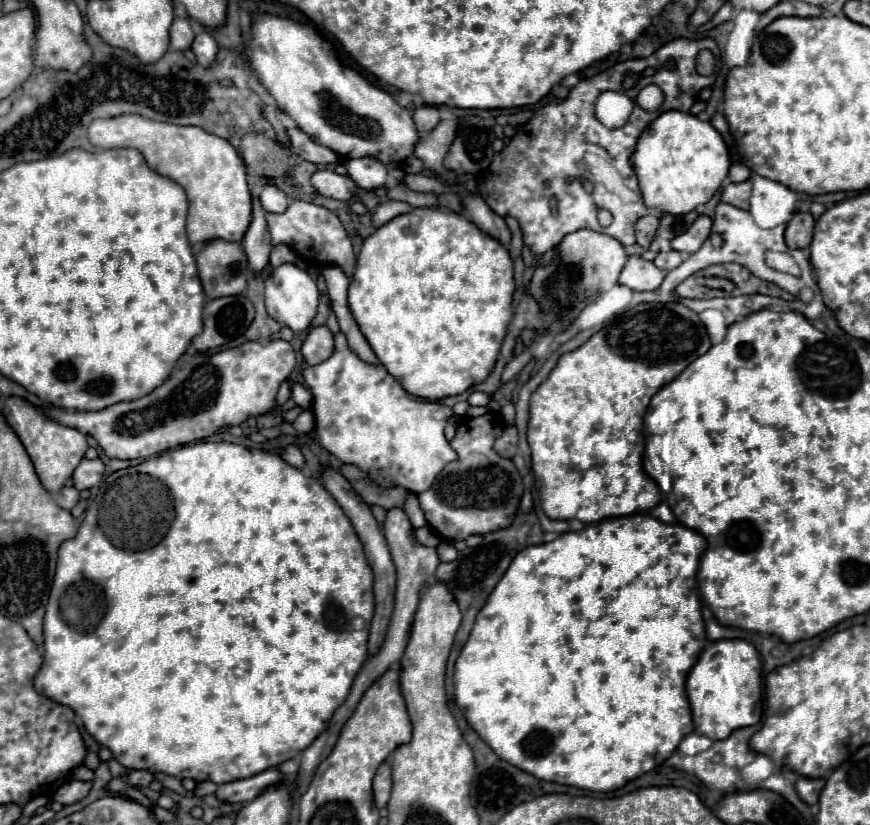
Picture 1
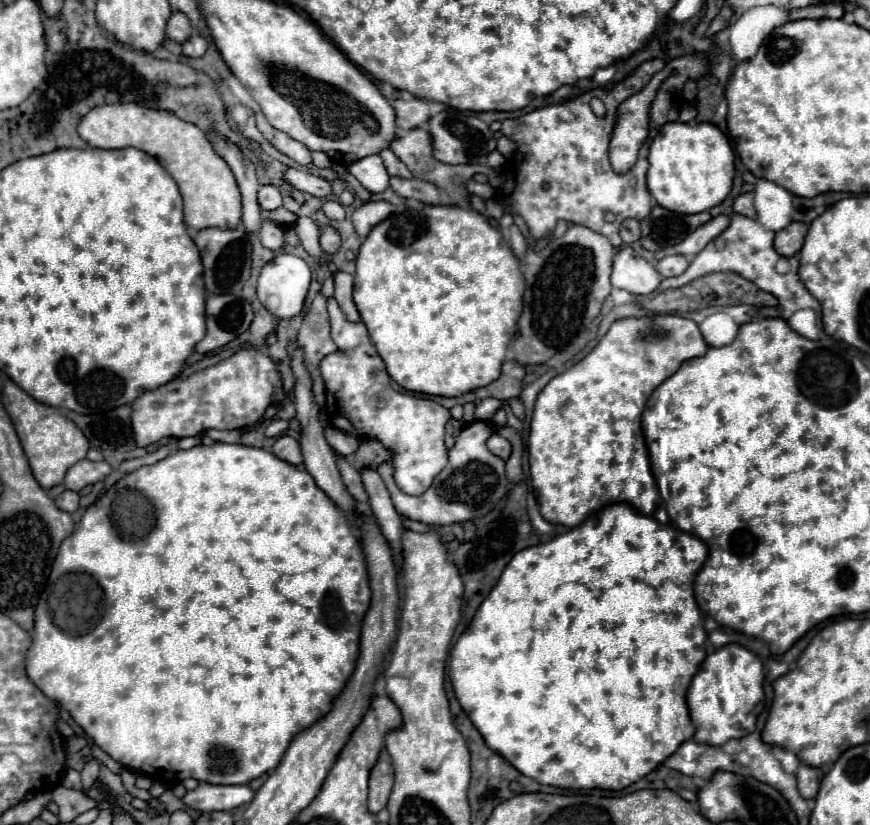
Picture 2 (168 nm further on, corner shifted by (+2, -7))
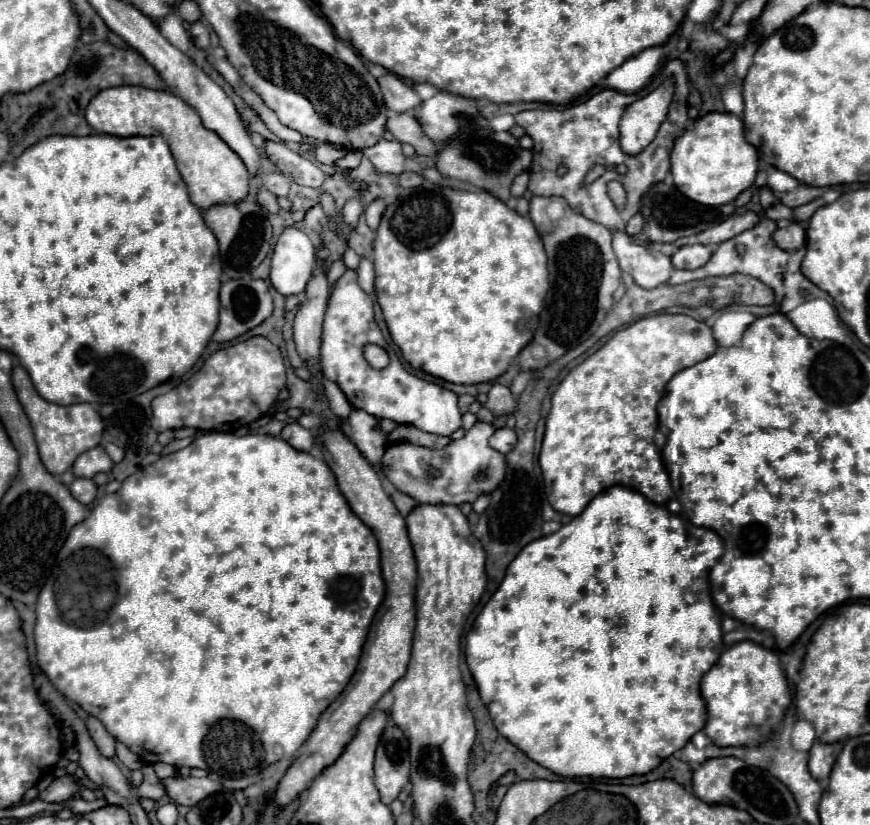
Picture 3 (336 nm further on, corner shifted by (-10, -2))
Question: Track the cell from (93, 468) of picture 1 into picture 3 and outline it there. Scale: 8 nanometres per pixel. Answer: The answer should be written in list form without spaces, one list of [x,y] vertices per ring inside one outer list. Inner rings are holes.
[[[99,445],[99,447],[93,447],[89,451],[85,451],[83,455],[77,457],[77,461],[73,463],[73,475],[75,477],[85,477],[85,479],[91,479],[93,475],[101,473],[101,471],[111,471],[113,469],[113,461],[111,457],[105,453],[105,449]]]

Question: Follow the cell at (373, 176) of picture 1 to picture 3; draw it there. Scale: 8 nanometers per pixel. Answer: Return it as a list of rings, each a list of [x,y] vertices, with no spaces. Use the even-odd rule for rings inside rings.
[[[381,139],[377,145],[365,149],[363,155],[373,163],[373,167],[379,173],[401,175],[405,171],[405,165],[407,165],[407,157],[401,153],[401,143],[399,141]]]

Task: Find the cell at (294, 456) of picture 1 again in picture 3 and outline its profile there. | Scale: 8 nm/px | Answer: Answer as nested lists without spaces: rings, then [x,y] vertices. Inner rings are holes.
[[[289,423],[289,425],[285,425],[285,429],[281,431],[281,437],[283,437],[291,447],[295,447],[297,451],[305,451],[305,453],[309,453],[311,447],[313,447],[313,443],[315,443],[313,433],[311,433],[309,429],[301,427],[299,423]]]

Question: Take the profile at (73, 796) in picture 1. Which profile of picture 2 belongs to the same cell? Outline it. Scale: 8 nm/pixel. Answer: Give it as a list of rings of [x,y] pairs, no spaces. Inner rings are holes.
[[[89,760],[83,770],[81,770],[81,778],[83,778],[83,788],[89,790],[93,786],[93,782],[97,780],[99,776],[99,762],[97,760]]]

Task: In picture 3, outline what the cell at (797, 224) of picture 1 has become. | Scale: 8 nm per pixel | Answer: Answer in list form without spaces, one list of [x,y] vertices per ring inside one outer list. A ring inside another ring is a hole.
[[[791,223],[789,227],[777,229],[773,235],[775,243],[785,251],[795,251],[795,249],[805,247],[805,237],[807,237],[807,233],[805,233],[803,223]]]

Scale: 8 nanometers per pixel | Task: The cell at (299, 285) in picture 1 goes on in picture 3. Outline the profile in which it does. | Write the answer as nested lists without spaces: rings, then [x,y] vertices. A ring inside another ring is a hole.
[[[285,229],[271,259],[271,285],[285,297],[301,295],[313,277],[317,259],[311,239],[299,229]]]

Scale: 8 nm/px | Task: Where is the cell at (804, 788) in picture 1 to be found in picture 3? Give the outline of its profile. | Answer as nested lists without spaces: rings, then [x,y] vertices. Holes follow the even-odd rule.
[[[815,741],[809,751],[809,771],[811,775],[821,781],[827,779],[831,773],[831,765],[835,763],[835,751],[833,745],[825,745],[821,741]]]

